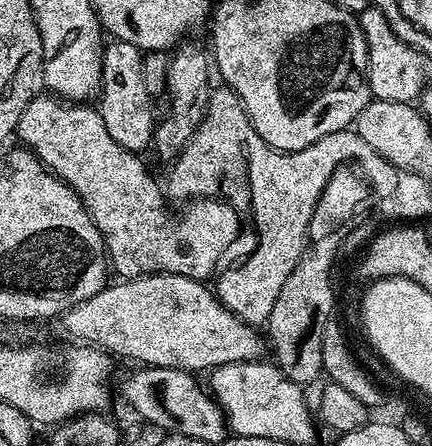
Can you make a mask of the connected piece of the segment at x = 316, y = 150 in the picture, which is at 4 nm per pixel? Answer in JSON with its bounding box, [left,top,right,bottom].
[182,85,400,325]

